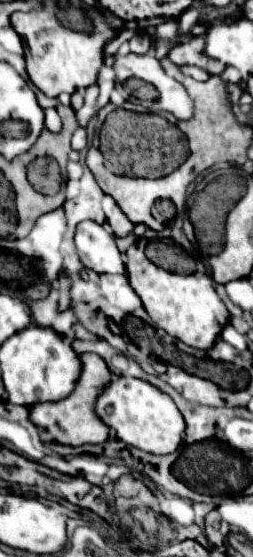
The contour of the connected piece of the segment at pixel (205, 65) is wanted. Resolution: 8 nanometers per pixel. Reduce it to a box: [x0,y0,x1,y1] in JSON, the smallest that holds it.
[168,37,225,75]

